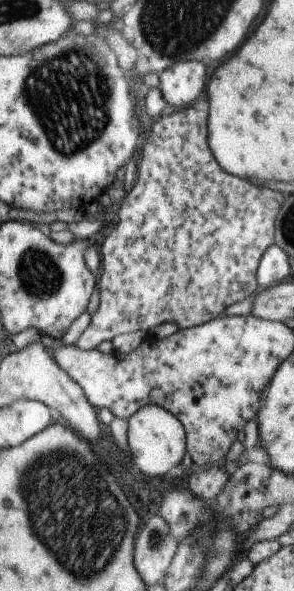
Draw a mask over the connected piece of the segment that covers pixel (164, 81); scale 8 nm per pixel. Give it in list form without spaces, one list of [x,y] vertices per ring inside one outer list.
[[[179,61],[161,71],[157,77],[157,88],[170,109],[192,103],[202,93],[206,69],[202,63]]]

